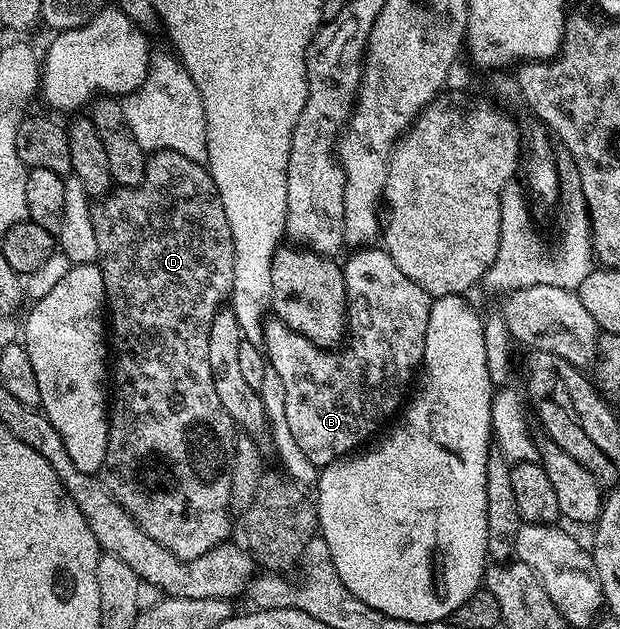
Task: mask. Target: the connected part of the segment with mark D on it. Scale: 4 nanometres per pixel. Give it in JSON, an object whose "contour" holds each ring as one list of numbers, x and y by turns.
{"contour":[[166,149,156,150,145,162,145,178,138,185,132,187,117,187,105,194,93,205,93,222,95,223,95,240,99,242,99,251,97,252,96,264,101,266,101,274,103,275,103,283,105,284,105,300,107,302,107,313,111,318,111,345,118,349,117,366,112,366,111,381,117,384,117,390,111,393,111,412,109,414,109,442,107,443,107,455,105,456,105,468,103,470,103,484,106,489,112,493,113,498,126,509,143,531,147,531,147,535,151,535,151,539,155,539,155,543,159,543,167,551,171,551,171,555,175,555,181,561,190,561,191,559,199,559,199,555,207,555,207,551,211,551,217,545,226,544,230,540,229,532,233,529,234,514,231,512,231,471,233,470,233,442,235,440,235,426,231,415,227,415,227,411,223,407,223,403,219,403,219,394,215,391,215,379,211,379,211,359,207,357,207,339,211,335,211,323,215,319,215,315,220,309,232,298,233,284,235,283,235,243,231,239,231,223,227,223,227,211,223,211,223,199,221,191,215,187,213,177,210,175,208,168,200,161,192,161,187,159,187,155,179,155,179,151,167,151]]}

